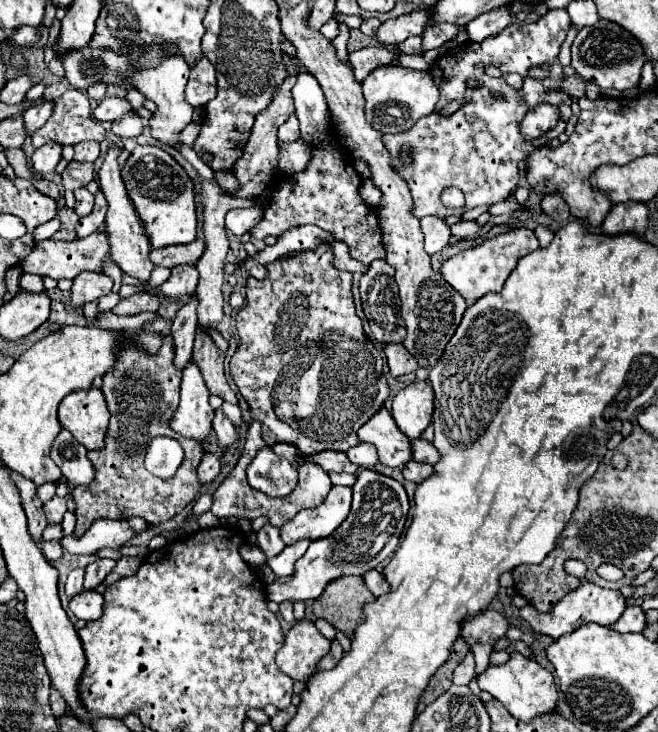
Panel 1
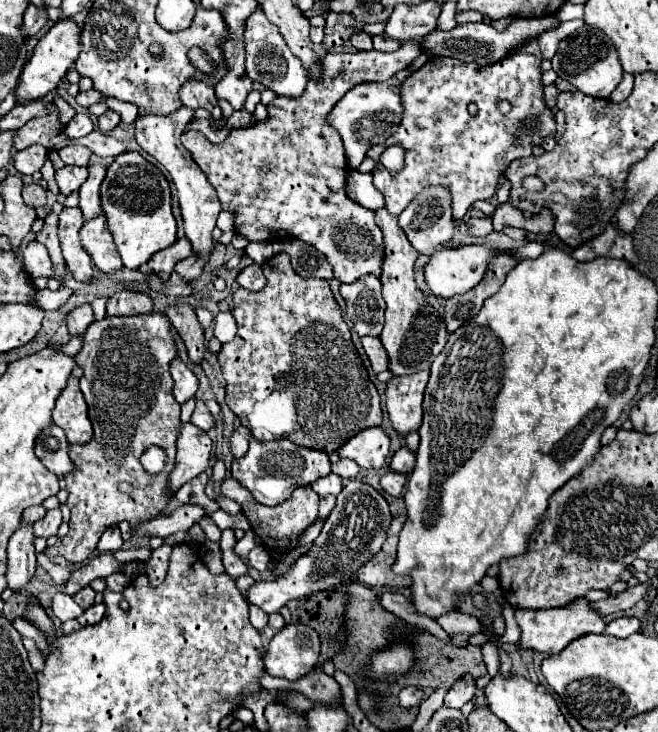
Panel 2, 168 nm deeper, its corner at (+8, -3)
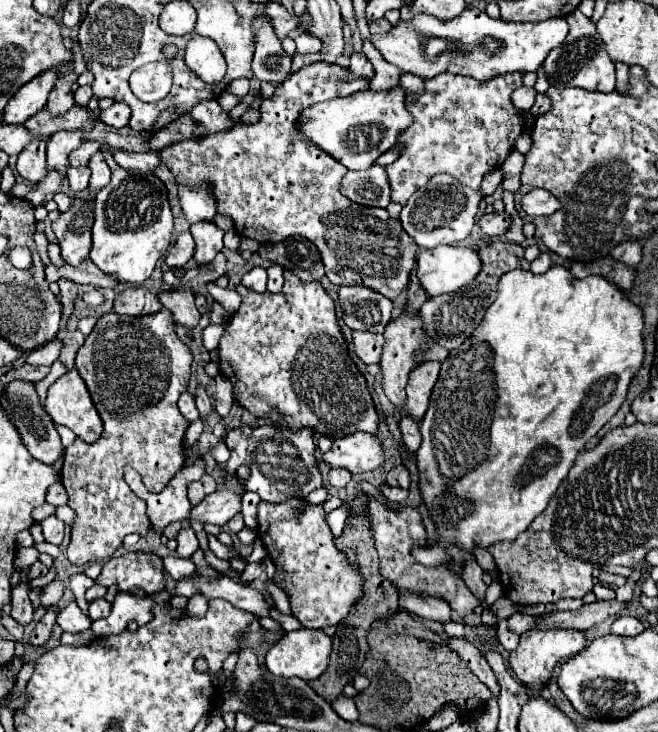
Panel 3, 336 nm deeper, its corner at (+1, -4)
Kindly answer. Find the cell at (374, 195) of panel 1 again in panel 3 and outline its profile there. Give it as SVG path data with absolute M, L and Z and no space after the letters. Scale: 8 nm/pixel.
M374 163L366 171L348 171L340 183L342 195L366 207L386 207L390 203L390 183L386 169Z

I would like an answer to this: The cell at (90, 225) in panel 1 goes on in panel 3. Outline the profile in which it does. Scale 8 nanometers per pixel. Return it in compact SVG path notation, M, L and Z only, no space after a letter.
M94 153L94 157L88 163L92 177L90 177L90 191L98 193L98 189L102 189L102 185L106 185L110 181L110 167L106 165L102 153Z

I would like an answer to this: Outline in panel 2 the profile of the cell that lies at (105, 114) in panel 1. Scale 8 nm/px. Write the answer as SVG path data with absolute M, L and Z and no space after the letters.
M75 114L73 120L67 124L67 136L71 138L81 138L87 136L93 130L93 120L89 114Z

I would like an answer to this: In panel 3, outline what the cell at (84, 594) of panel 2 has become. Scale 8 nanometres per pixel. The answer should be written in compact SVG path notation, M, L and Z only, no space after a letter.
M96 599L96 601L92 601L92 603L90 603L90 617L92 617L92 621L108 617L108 615L110 615L110 609L112 609L112 605L110 605L106 599Z

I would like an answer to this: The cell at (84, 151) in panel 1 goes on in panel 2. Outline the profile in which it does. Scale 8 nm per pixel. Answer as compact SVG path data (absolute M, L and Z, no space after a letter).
M67 146L59 150L59 156L65 164L75 164L75 166L87 166L91 158L91 150L85 146Z

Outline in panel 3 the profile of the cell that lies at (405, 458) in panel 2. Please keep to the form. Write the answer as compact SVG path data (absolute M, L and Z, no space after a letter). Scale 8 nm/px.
M404 465L394 467L392 471L386 473L386 483L388 483L390 487L402 487L402 489L408 489L408 485L410 485L410 473L408 473L408 469L406 469Z

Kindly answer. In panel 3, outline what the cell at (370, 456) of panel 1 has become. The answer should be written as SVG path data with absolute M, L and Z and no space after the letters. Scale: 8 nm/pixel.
M330 469L328 473L328 483L332 487L346 487L352 479L352 473L346 473L346 469Z

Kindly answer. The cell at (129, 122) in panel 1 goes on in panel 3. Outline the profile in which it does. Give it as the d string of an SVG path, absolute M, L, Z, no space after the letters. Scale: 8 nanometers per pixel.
M118 101L118 103L114 103L112 107L108 107L106 111L100 113L100 121L104 121L112 129L122 129L122 127L128 125L130 113L132 113L130 107L126 103L120 103Z

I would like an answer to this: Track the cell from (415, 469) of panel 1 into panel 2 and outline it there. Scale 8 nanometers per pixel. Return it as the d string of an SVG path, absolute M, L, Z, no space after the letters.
M387 472L383 478L381 478L381 486L385 492L393 494L393 496L399 496L403 492L407 484L407 474L399 474L399 472Z

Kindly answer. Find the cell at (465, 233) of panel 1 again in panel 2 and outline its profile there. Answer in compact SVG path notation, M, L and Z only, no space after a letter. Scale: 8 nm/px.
M485 216L485 218L469 218L467 230L469 230L471 236L477 236L477 238L479 236L485 236L485 234L489 234L493 230L491 218L489 216Z

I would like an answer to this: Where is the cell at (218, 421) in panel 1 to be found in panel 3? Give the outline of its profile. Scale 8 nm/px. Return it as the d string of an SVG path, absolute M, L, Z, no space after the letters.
M202 385L196 387L194 399L196 399L196 407L198 407L200 415L210 415L212 413L212 403L210 403L210 399L208 399L208 395L206 395L206 391L204 391Z

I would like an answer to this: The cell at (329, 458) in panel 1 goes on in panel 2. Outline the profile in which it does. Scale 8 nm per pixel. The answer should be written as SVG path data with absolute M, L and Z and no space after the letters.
M251 438L247 454L239 460L233 460L231 474L235 480L239 480L255 496L257 502L261 502L265 506L277 506L283 500L287 500L297 486L313 484L317 478L329 476L331 462L329 462L329 456L325 452L301 448L287 438L267 442L267 444L257 444L257 440Z

